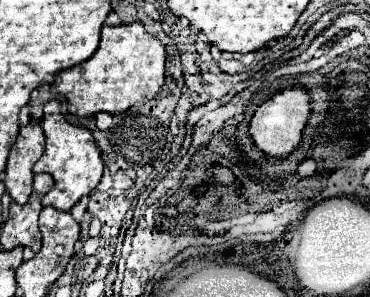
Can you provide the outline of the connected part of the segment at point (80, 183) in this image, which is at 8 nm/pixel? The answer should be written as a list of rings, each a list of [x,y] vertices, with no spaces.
[[[50,100],[44,106],[44,116],[42,116],[40,126],[42,126],[44,136],[46,136],[46,152],[36,162],[36,166],[32,170],[34,170],[34,174],[46,172],[56,182],[54,188],[44,196],[42,204],[52,206],[52,208],[62,210],[62,212],[68,212],[82,196],[90,194],[98,186],[98,182],[102,178],[102,170],[104,170],[102,154],[100,154],[92,134],[86,128],[74,126],[74,124],[64,120],[64,116],[60,112],[60,104],[56,100]]]

